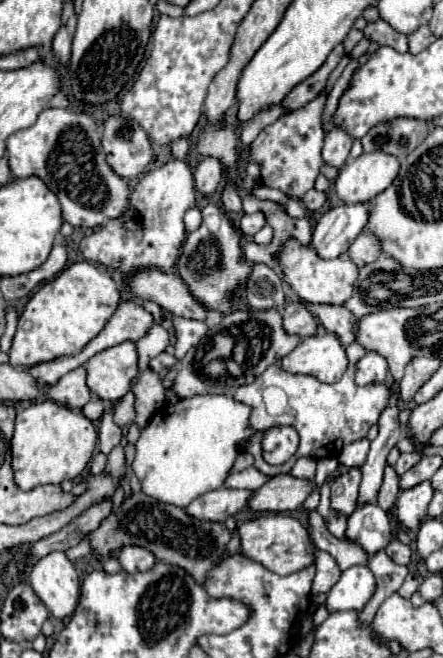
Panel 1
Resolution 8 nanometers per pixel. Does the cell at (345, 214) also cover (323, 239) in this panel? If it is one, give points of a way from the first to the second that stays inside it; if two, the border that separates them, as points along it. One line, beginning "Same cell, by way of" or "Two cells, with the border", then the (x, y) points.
Same cell, by way of (336, 229)

